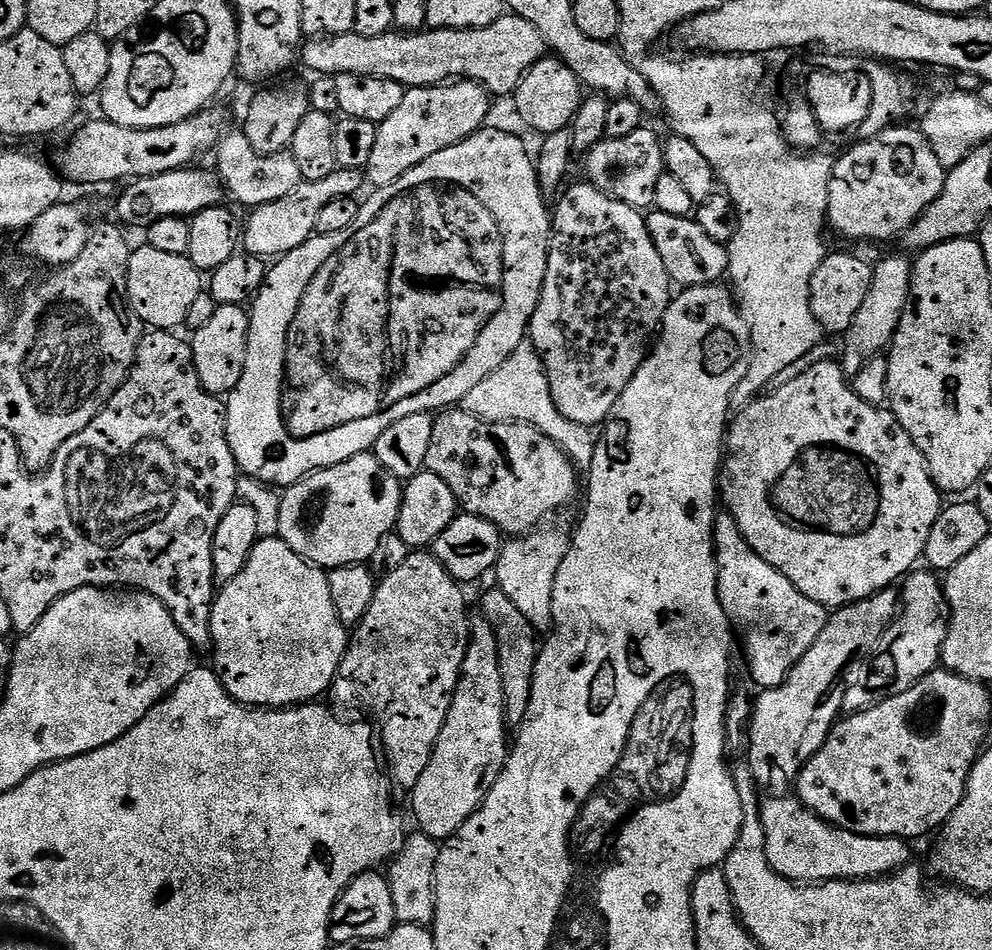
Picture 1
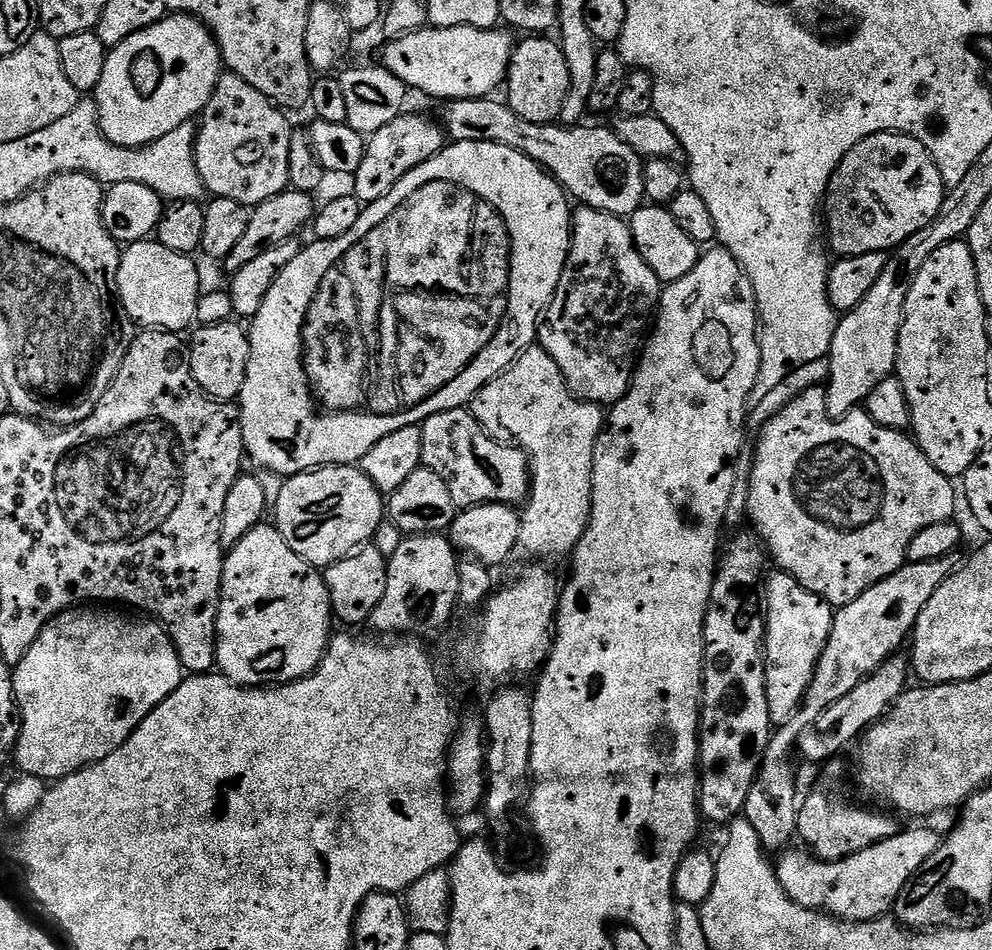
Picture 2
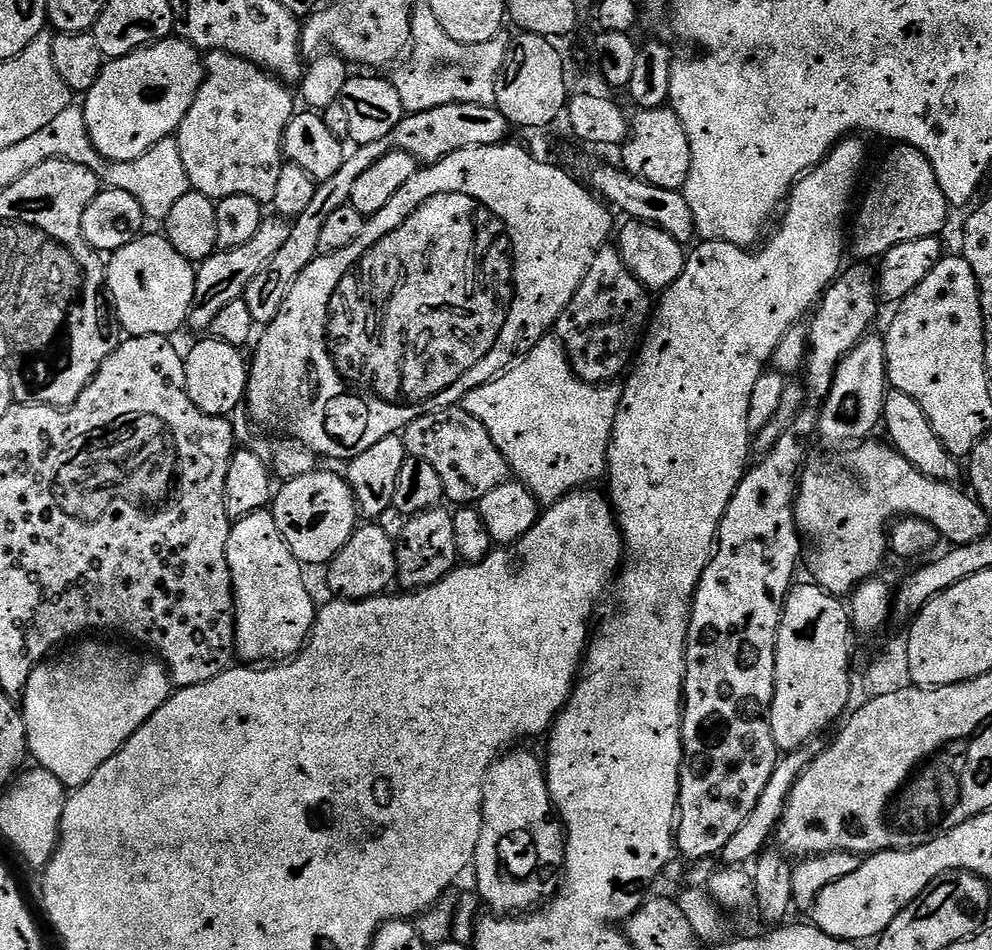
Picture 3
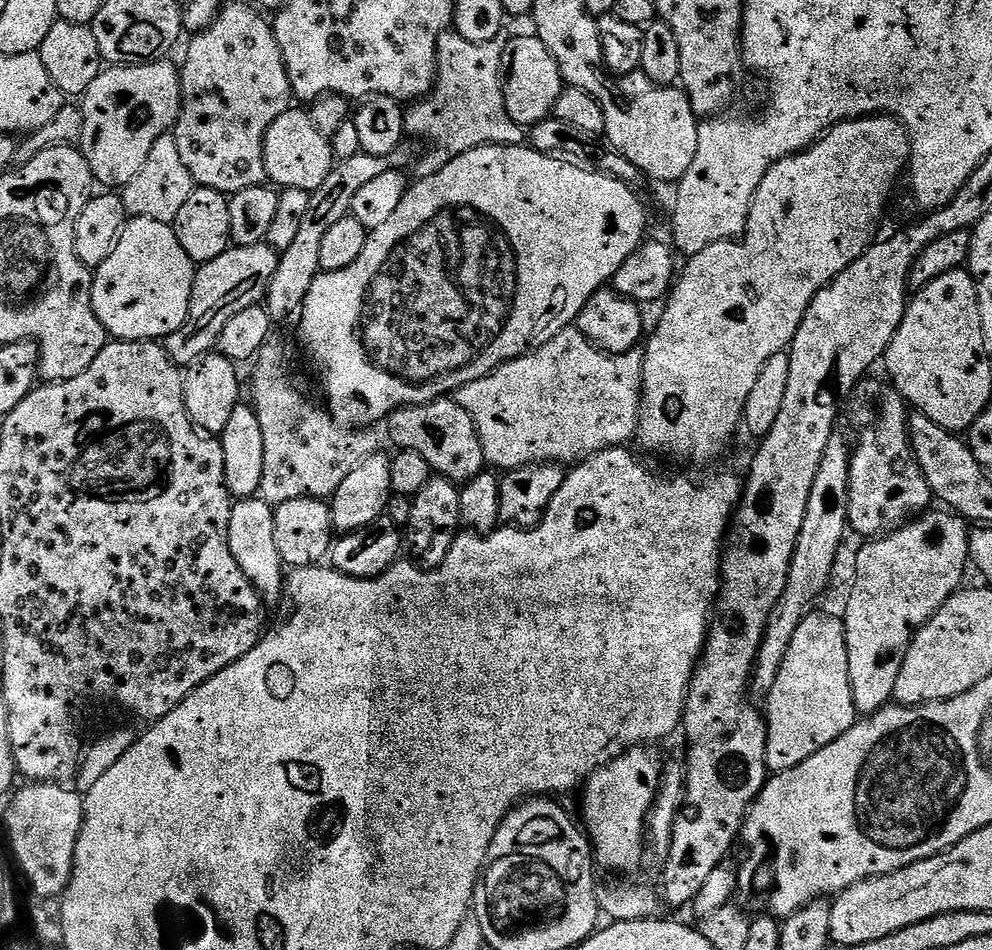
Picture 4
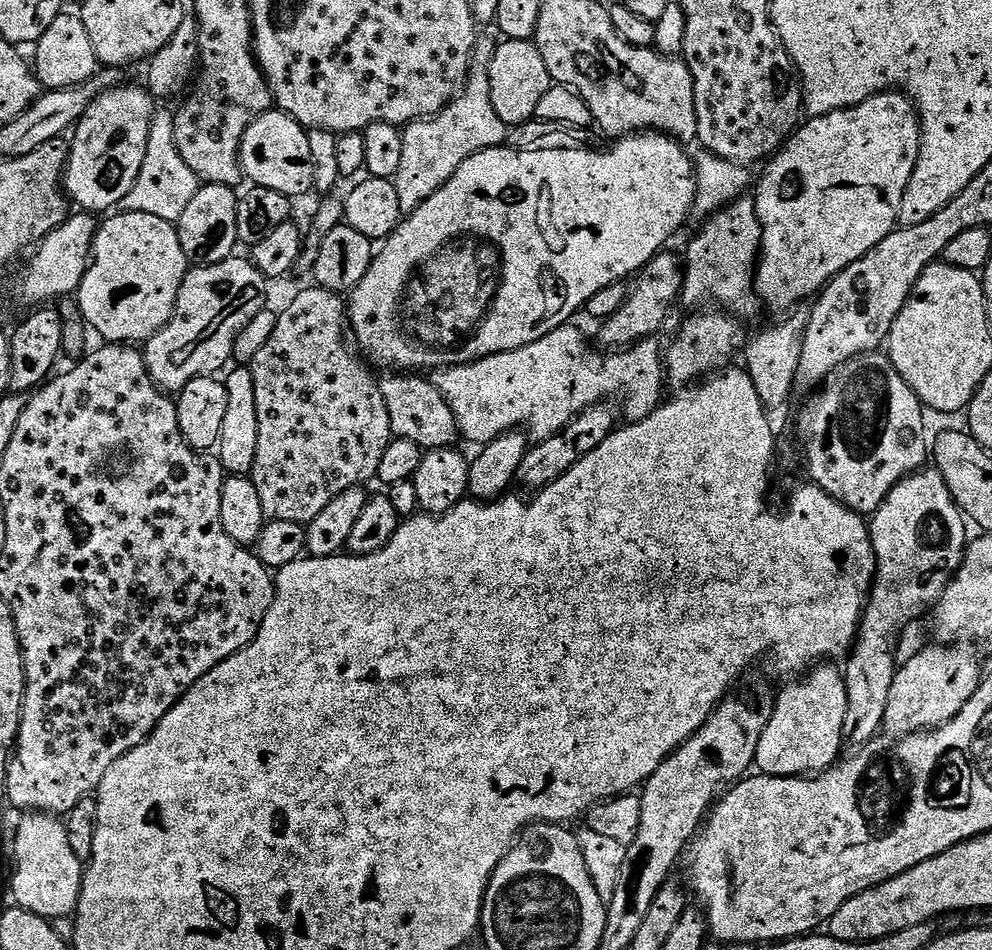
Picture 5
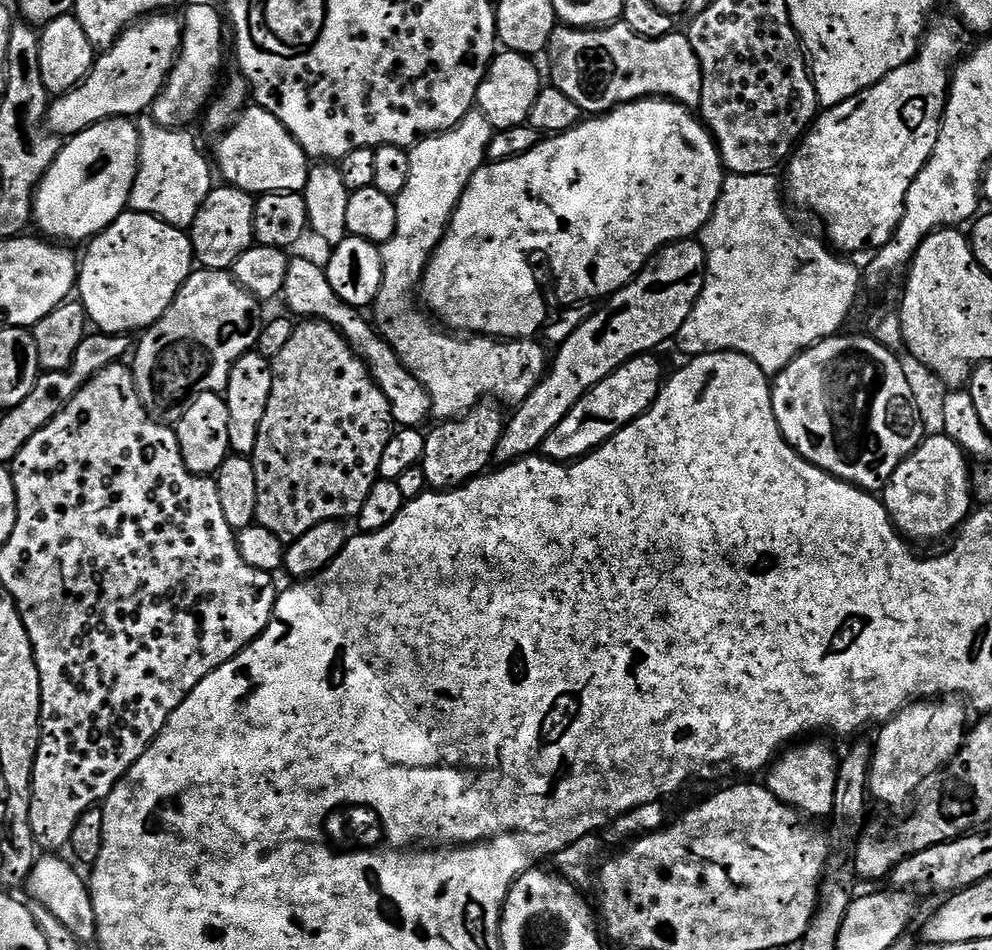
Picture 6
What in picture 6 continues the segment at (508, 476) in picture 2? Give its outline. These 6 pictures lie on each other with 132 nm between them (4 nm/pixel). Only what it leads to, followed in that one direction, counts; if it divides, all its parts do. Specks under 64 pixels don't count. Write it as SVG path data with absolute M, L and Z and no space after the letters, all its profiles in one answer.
M293 259L286 270L283 300L285 306L293 312L293 314L291 313L293 317L325 320L330 327L337 328L344 335L344 339L352 347L353 352L368 367L368 376L376 383L378 390L386 398L386 402L390 402L393 421L400 428L420 428L423 420L429 419L432 403L424 387L416 381L414 374L410 374L410 370L404 368L403 362L397 358L396 352L384 341L384 337L380 335L379 331L369 321L368 325L360 317L363 315L357 309L342 302L338 298L338 294L334 294L334 290L330 290L328 273L321 265L319 268L312 260Z

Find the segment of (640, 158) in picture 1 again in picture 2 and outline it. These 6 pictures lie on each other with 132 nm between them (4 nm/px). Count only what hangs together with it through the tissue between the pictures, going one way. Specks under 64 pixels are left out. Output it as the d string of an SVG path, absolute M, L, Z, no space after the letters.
M496 98L454 100L445 108L448 109L444 112L442 127L453 141L494 142L526 154L526 158L539 164L564 187L573 201L580 200L576 202L585 208L631 218L645 203L645 161L630 150L611 127L561 126L556 122L531 124L507 103L500 101L499 104Z

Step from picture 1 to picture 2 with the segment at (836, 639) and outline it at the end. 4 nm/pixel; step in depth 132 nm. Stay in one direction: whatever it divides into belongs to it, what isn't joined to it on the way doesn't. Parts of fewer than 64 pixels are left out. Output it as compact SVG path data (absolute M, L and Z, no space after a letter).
M959 555L943 556L940 560L905 563L890 578L867 588L854 602L835 609L832 617L830 638L826 642L826 650L822 650L820 661L816 667L816 677L808 688L803 704L786 724L779 725L773 731L764 752L764 761L756 775L754 786L744 803L743 819L754 826L754 834L758 834L761 848L776 854L787 849L796 836L796 823L800 813L798 796L796 800L796 764L792 761L792 752L797 751L800 735L820 717L834 702L846 698L858 682L871 676L880 665L887 662L892 652L900 643L911 637L918 614L934 598L938 586L946 582L953 572L960 567Z

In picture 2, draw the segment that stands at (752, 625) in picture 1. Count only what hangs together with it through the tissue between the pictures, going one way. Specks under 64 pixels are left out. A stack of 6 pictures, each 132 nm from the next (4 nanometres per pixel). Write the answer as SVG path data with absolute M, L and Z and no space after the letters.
M776 570L766 580L764 677L766 702L773 725L788 723L808 695L822 650L830 638L834 609L818 594L806 590L790 574Z

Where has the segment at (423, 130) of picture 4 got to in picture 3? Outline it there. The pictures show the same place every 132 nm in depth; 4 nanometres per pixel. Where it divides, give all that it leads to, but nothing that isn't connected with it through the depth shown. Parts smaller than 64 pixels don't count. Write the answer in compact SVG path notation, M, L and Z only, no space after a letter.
M420 2L412 9L410 51L395 65L396 73L391 73L390 79L408 114L451 104L495 105L496 86L500 82L509 47L509 41L504 41L504 38L481 44L454 42L454 38L442 30L438 18L434 18L434 10L430 10L426 2Z

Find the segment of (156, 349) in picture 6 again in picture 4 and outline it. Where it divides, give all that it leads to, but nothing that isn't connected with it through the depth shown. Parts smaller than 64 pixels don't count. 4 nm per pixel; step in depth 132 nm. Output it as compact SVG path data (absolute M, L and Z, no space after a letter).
M265 242L241 248L230 246L218 254L218 258L199 265L186 322L173 336L167 337L168 357L178 366L186 366L194 362L194 358L213 351L219 345L222 326L226 326L238 310L260 304L267 297L270 278L274 278L279 261L276 249Z

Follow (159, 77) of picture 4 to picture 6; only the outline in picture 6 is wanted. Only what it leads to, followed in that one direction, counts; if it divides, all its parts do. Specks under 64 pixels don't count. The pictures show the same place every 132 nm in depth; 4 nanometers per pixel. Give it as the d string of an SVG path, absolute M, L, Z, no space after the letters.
M131 119L103 120L71 137L61 147L52 165L44 171L40 185L34 189L30 216L34 224L40 227L39 235L52 242L87 242L106 230L106 226L113 224L128 208L139 165L140 135Z

